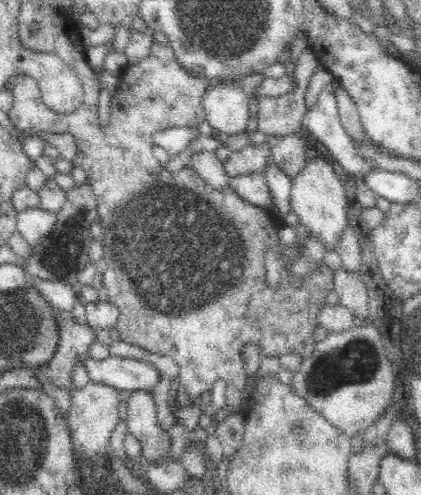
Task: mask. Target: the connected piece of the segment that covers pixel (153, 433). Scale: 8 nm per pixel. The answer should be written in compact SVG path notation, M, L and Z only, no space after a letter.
M131 391L126 409L127 431L140 442L141 460L156 464L169 459L170 436L159 425L153 395L147 391Z

